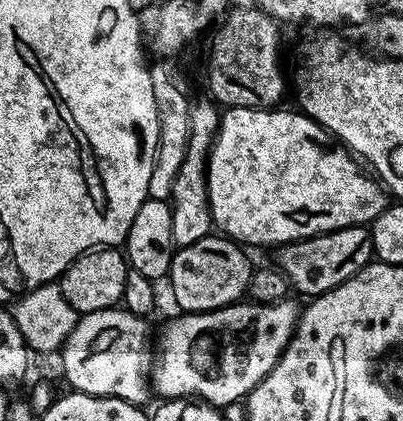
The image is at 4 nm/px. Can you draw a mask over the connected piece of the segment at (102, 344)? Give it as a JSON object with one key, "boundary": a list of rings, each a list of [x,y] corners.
{"boundary":[[[123,306],[82,313],[61,347],[63,376],[71,383],[70,387],[85,394],[112,396],[128,400],[130,404],[146,405],[153,344],[147,341],[145,321],[142,315],[135,315]]]}

